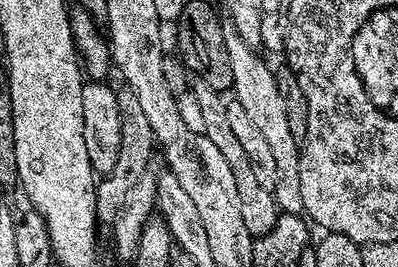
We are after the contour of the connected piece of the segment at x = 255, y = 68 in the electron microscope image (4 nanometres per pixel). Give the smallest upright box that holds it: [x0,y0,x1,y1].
[223,25,303,214]

